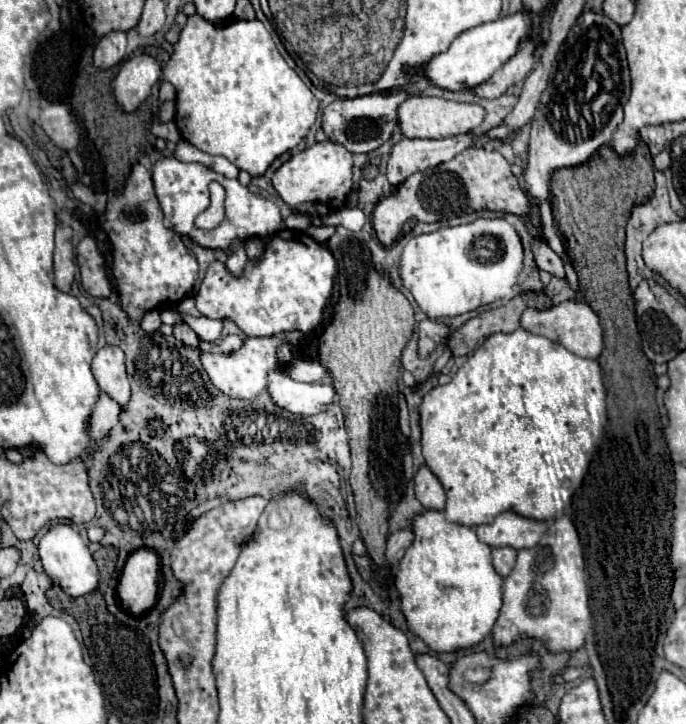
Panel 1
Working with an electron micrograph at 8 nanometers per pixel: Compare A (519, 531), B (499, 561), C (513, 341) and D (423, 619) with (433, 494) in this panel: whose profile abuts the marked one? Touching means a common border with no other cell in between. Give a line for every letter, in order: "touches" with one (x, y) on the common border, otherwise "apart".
A: apart
B: apart
C: touches (441, 484)
D: touches (434, 509)

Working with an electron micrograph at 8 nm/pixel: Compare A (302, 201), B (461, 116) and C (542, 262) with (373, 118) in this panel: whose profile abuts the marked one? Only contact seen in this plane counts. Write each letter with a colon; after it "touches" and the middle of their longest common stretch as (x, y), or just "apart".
A: touches (341, 145)
B: touches (399, 107)
C: apart

